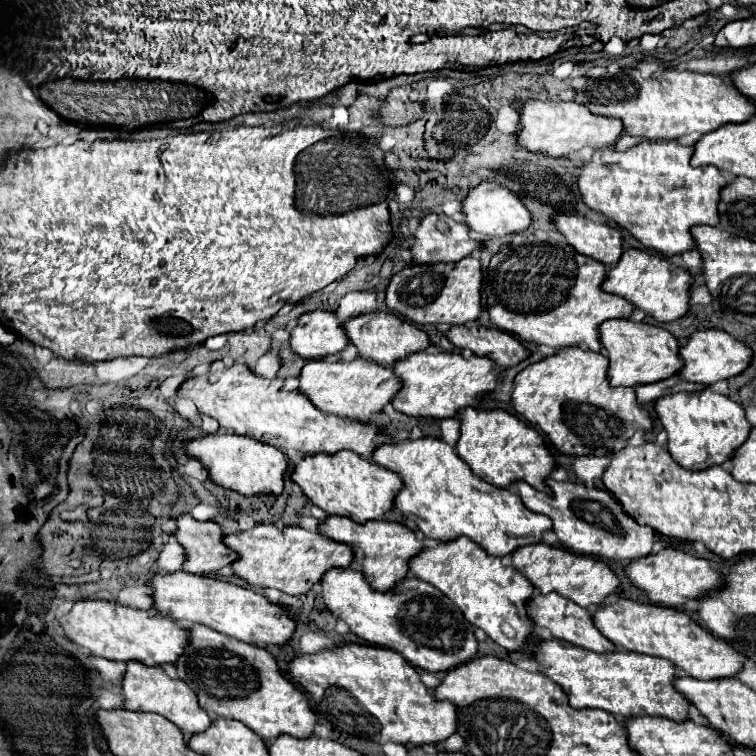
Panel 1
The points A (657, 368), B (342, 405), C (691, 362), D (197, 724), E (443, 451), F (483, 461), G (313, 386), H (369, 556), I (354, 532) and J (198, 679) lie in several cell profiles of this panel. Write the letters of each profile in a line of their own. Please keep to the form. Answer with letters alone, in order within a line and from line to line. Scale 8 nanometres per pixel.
A
B G
C
D
E
F
H I
J

